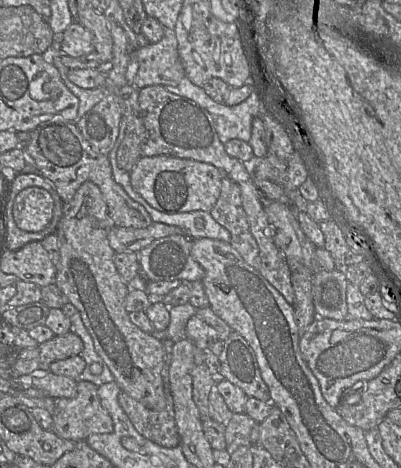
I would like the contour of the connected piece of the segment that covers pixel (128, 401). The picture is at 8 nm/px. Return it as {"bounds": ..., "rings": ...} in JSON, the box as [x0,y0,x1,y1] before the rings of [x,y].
{"bounds":[118,339,179,448],"rings":[[[163,339],[162,343],[164,345],[162,380],[165,407],[162,410],[153,410],[123,391],[120,391],[118,395],[118,402],[138,433],[160,446],[173,448],[179,445],[173,397],[169,381],[169,368],[174,342],[169,339]]]}

